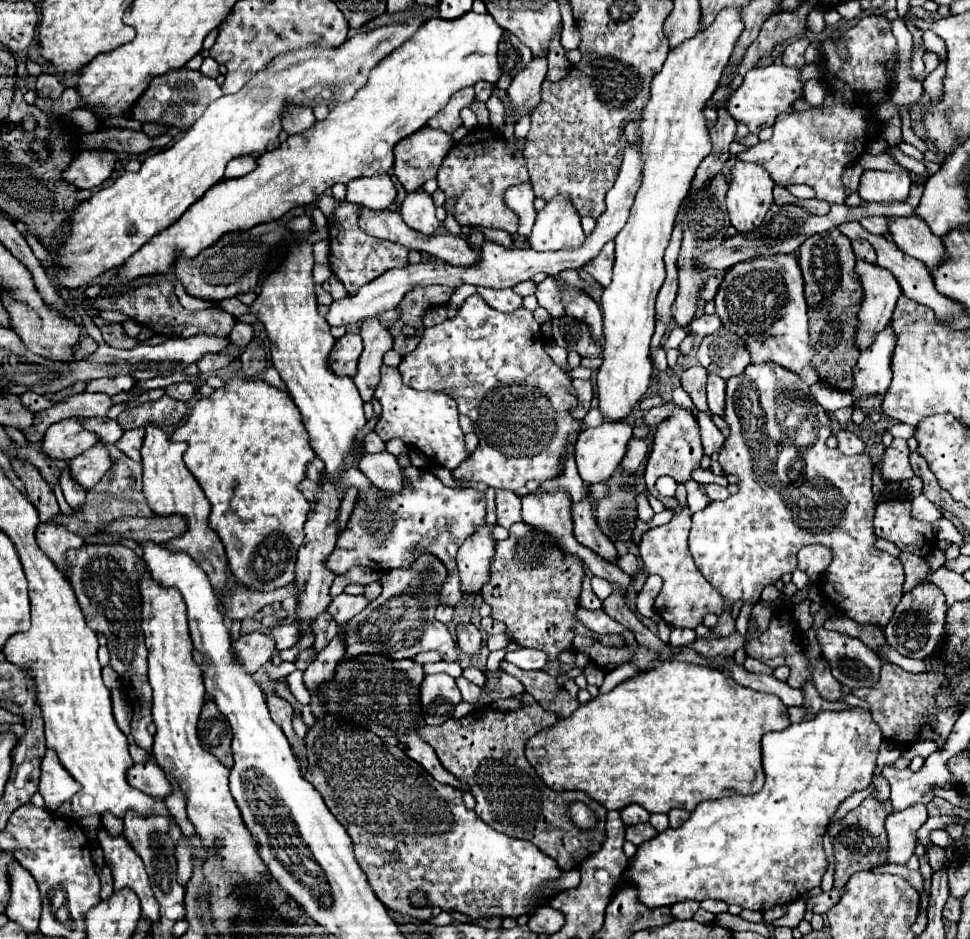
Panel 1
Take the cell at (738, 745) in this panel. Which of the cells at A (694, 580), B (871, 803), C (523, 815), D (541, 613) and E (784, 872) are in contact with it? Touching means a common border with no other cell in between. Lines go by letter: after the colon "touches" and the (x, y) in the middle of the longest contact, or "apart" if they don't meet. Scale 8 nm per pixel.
A: apart
B: apart
C: touches (544, 782)
D: apart
E: touches (763, 773)

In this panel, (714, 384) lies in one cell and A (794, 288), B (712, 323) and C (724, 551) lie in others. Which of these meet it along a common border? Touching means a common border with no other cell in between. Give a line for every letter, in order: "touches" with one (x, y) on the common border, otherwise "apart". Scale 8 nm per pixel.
A: apart
B: apart
C: touches (724, 397)

